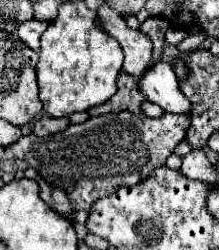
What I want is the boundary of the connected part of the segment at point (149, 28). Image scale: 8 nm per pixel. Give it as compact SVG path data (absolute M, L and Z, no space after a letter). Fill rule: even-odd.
M147 18L141 26L139 26L139 30L143 32L143 34L147 34L149 38L151 38L151 42L153 42L153 60L155 62L159 62L161 60L161 54L163 54L163 42L165 42L165 32L169 30L169 22L167 20L163 20L163 18Z

